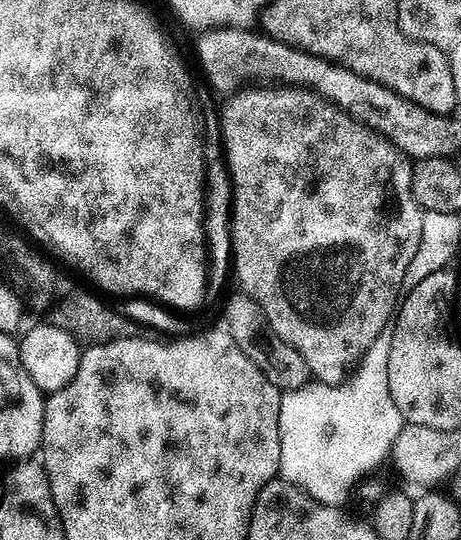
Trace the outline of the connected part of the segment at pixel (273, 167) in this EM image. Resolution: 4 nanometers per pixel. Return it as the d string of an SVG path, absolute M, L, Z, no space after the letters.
M245 86L237 90L228 97L225 105L219 108L219 123L221 126L221 146L225 149L225 164L229 167L229 178L233 183L233 214L231 223L233 226L233 255L231 257L231 268L235 273L235 280L239 283L240 291L246 292L248 296L263 310L271 330L287 342L303 358L303 362L309 368L312 379L323 384L340 384L350 375L351 369L360 360L361 355L390 327L391 321L395 315L395 309L399 304L399 293L402 291L401 283L407 274L407 266L411 266L411 258L415 258L415 250L419 250L419 237L423 234L423 209L415 202L413 191L411 190L411 178L413 177L413 164L387 139L386 136L380 136L375 130L371 130L365 124L359 123L355 118L351 118L339 106L335 106L327 98L320 96L312 88L299 88L296 86Z

